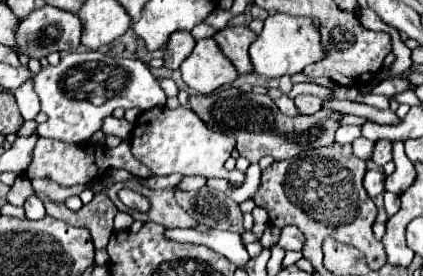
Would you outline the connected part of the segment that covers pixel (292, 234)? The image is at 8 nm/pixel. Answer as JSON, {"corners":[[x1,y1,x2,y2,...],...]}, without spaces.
{"corners":[[285,226,281,230,281,236,279,236,279,242,277,244,283,250,295,250,295,248,303,248,305,238,303,238,303,232,297,226]]}

